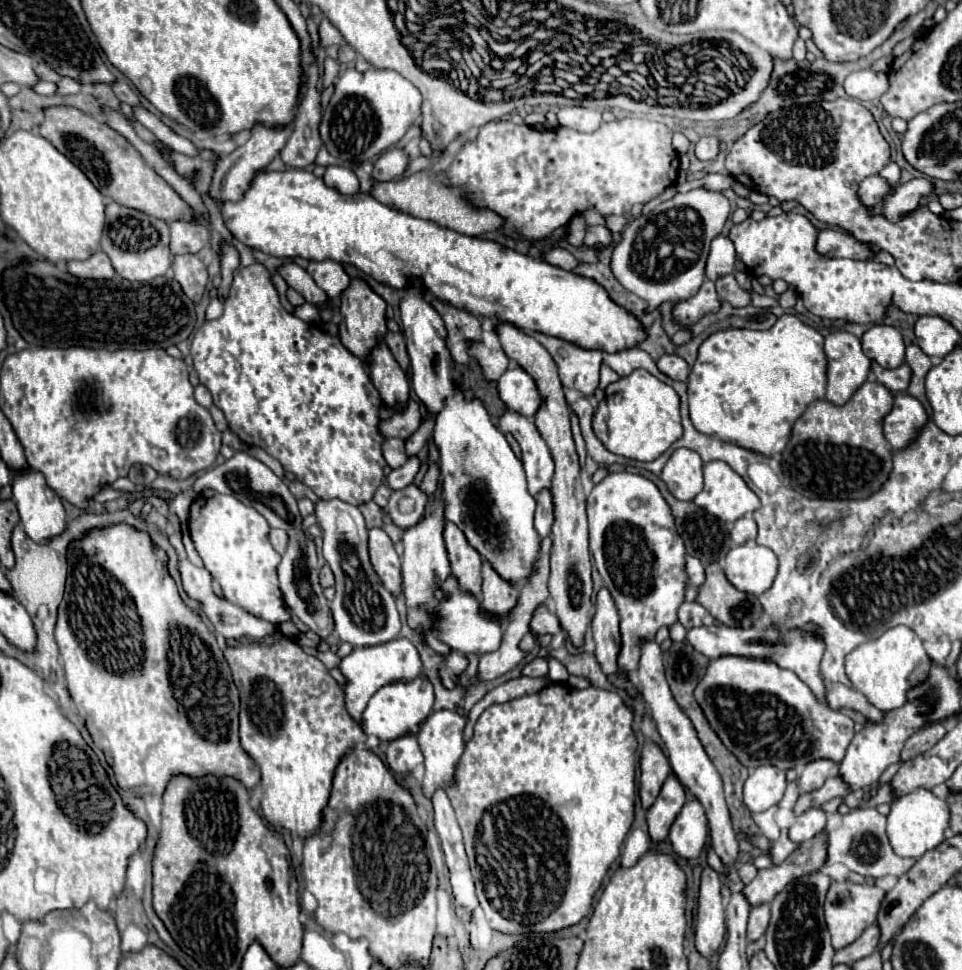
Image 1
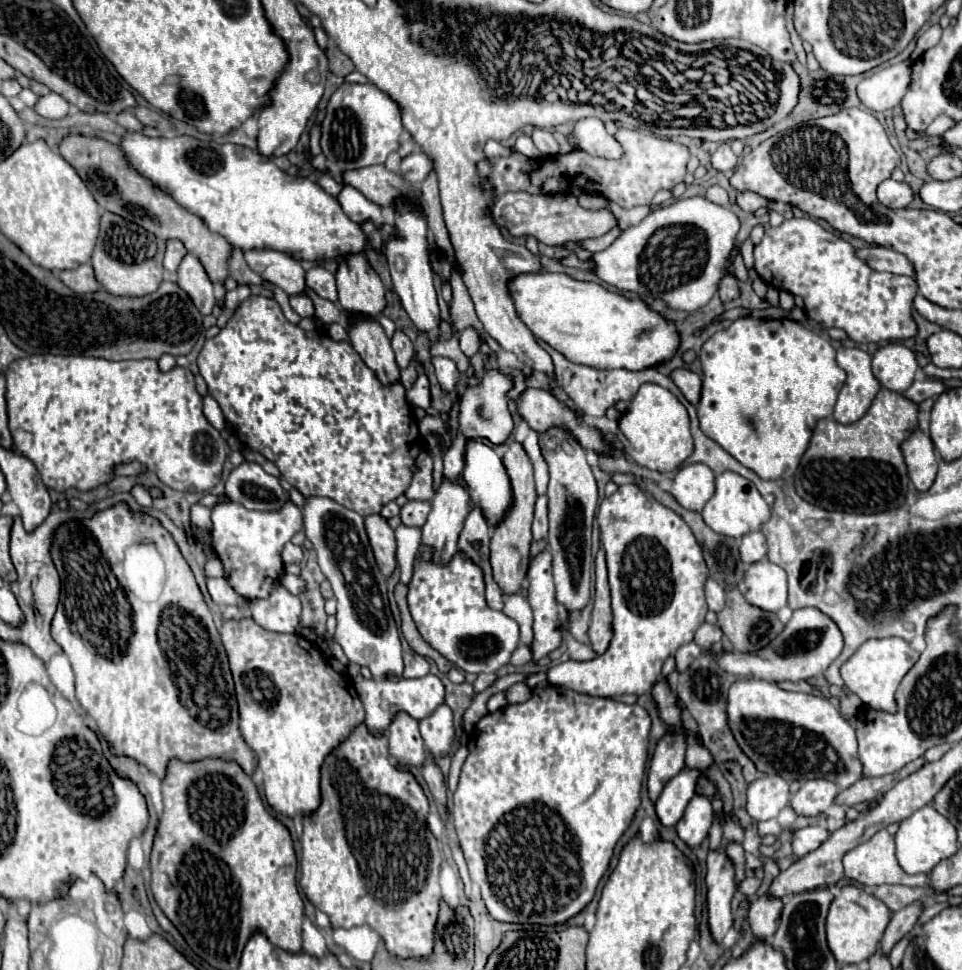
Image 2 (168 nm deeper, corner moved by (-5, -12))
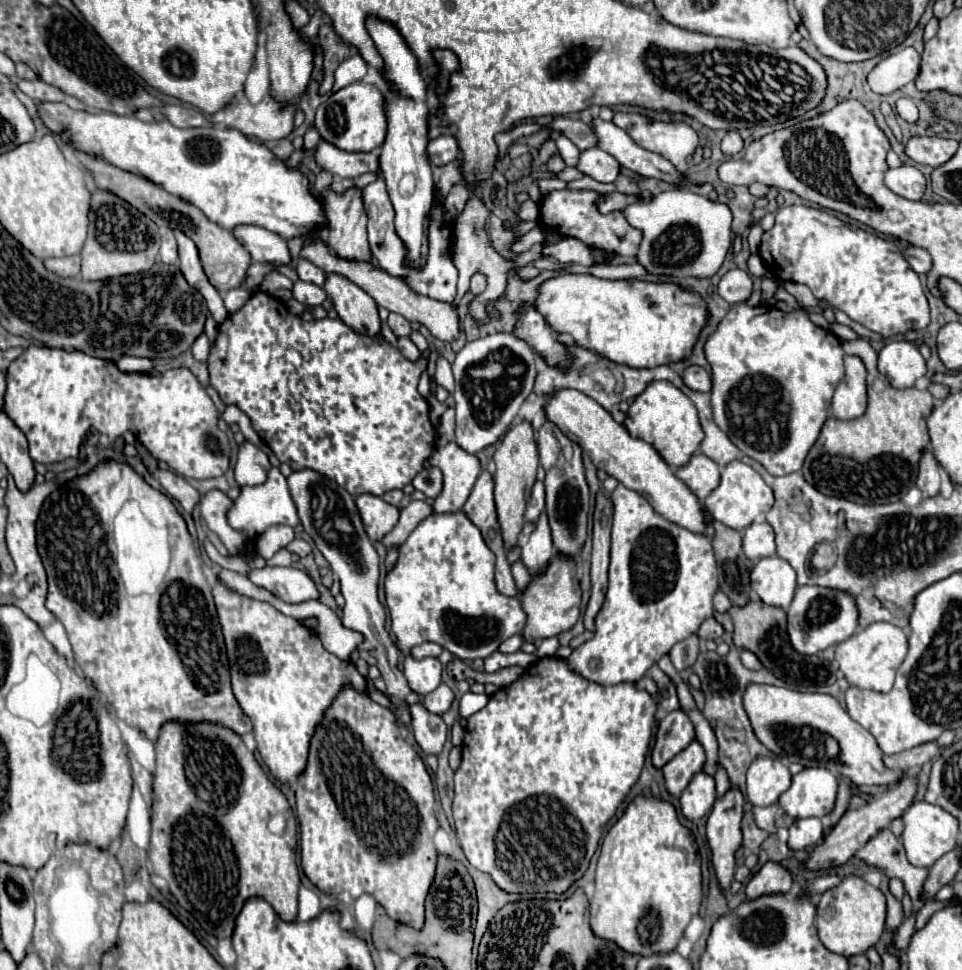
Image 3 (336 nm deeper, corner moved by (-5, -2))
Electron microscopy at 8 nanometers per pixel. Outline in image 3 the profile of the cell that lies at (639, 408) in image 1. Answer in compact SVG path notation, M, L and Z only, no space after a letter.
M652 381L646 391L638 395L630 405L624 427L632 437L654 445L656 451L666 459L666 463L674 467L684 467L704 439L694 403L670 381Z

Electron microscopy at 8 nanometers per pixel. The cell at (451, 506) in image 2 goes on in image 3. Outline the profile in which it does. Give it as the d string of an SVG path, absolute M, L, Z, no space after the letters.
M456 443L436 447L428 459L444 473L444 489L434 501L436 513L452 513L462 509L478 475L482 473L480 459L474 453L460 449Z

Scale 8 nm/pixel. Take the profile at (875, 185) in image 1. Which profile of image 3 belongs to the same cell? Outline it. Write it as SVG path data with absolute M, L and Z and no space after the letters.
M900 165L898 169L888 169L886 171L886 185L888 185L888 189L892 189L900 197L920 201L924 191L926 191L926 177L920 173L920 169L912 167L912 165Z

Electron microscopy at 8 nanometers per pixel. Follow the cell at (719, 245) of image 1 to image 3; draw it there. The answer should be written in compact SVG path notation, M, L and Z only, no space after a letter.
M732 269L720 279L718 293L728 303L744 303L752 295L752 279L746 271Z

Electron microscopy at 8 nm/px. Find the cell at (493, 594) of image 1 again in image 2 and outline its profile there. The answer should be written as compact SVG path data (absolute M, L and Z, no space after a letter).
M510 443L510 449L504 453L504 465L512 481L514 491L514 505L504 517L502 523L496 525L492 541L490 541L490 565L494 579L504 595L514 595L522 589L522 581L526 581L528 575L528 563L530 563L530 543L532 543L532 519L534 519L534 503L536 503L536 491L534 491L534 477L532 477L532 463L520 443Z

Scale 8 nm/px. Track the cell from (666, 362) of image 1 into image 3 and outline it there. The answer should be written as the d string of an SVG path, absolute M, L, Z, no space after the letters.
M690 365L684 375L682 375L684 383L694 389L694 391L710 391L712 389L712 379L710 375L706 373L706 369L698 367L698 365Z

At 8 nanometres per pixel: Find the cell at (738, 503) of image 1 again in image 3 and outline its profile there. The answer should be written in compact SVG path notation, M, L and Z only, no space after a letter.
M732 461L722 469L720 485L704 499L704 503L716 521L736 531L742 531L753 522L766 521L766 511L772 509L774 495L772 495L772 489L764 483L764 479L750 465L742 461Z

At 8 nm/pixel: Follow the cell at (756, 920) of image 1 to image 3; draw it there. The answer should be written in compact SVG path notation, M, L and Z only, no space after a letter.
M768 861L748 881L746 897L756 899L756 897L768 895L768 893L790 893L790 889L792 889L790 873L780 863Z

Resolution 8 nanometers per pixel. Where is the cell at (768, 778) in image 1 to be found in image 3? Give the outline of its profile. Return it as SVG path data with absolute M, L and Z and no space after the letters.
M758 757L748 769L746 797L752 805L774 805L788 789L792 775L778 757Z

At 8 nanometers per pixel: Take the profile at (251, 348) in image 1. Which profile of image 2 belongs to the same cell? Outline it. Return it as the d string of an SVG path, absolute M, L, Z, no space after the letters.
M250 295L248 299L244 299L238 305L238 309L234 311L232 319L226 323L226 327L216 337L206 339L206 343L198 355L198 367L200 367L200 375L204 377L204 381L208 385L208 393L222 407L224 419L232 425L236 437L246 447L250 447L252 451L258 451L268 461L272 461L280 469L282 477L292 487L296 487L304 497L328 497L328 499L360 513L362 517L368 517L368 515L380 513L380 509L388 501L394 501L410 485L410 479L412 479L410 467L414 465L420 449L424 449L424 439L420 441L418 425L416 425L412 407L408 405L408 401L404 397L402 383L394 383L390 387L384 387L376 379L376 375L364 365L364 361L360 359L360 355L354 351L354 347L348 341L332 341L330 337L322 335L320 331L304 331L298 325L292 325L290 321L286 321L280 305L274 299L264 297L264 295Z

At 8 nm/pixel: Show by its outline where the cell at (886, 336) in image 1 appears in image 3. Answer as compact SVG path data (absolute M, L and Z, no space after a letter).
M888 341L878 353L878 371L894 389L908 389L926 375L926 361L914 343Z

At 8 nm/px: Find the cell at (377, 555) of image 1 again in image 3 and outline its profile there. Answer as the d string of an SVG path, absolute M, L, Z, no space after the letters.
M362 493L356 497L356 507L360 511L364 529L372 541L380 541L392 527L398 523L400 511L394 505L388 505L376 495Z

